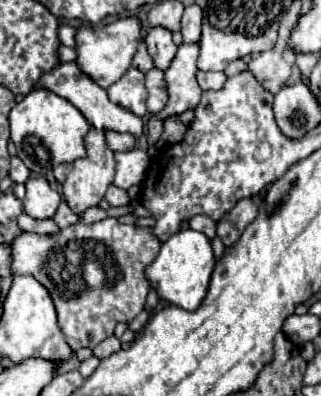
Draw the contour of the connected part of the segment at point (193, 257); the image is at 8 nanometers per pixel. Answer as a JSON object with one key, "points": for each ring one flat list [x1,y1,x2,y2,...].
{"points":[[182,229,176,235,172,235,166,243,162,243,160,253,146,267,144,275,160,299,178,305,182,309,196,311,208,291,212,271,214,271,214,255,212,255,210,239,204,233]]}

